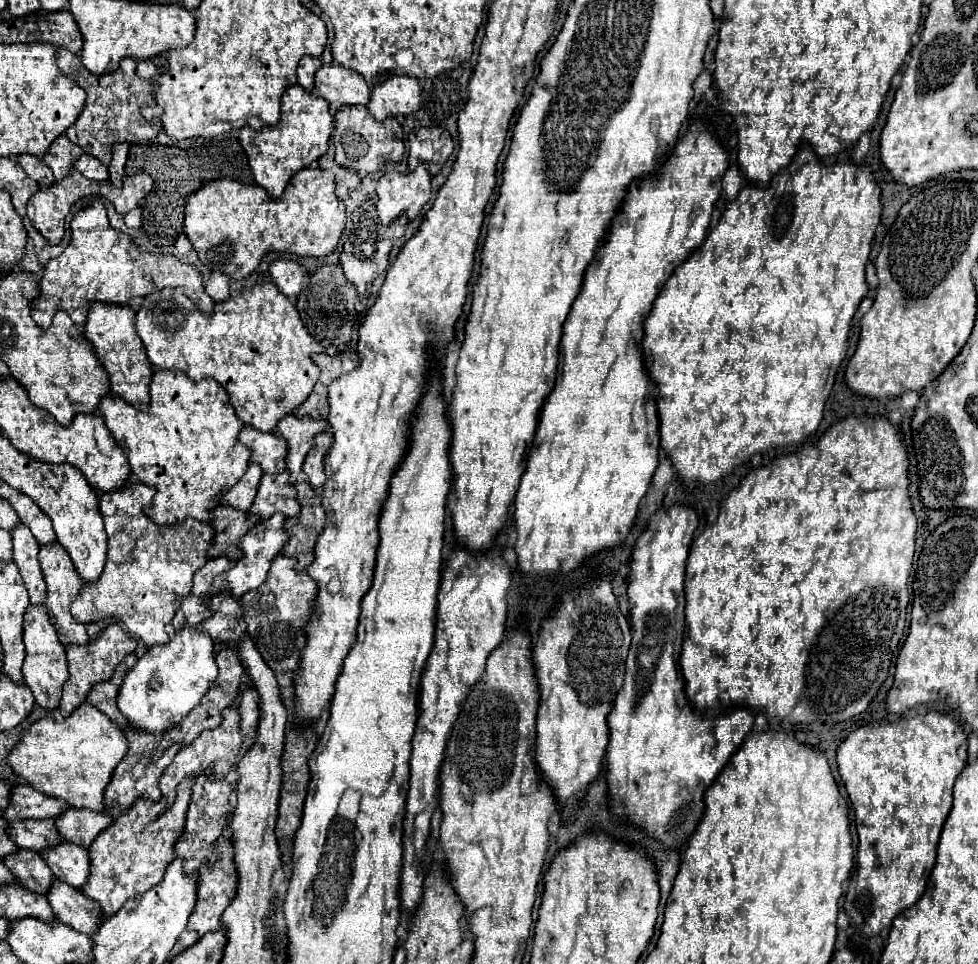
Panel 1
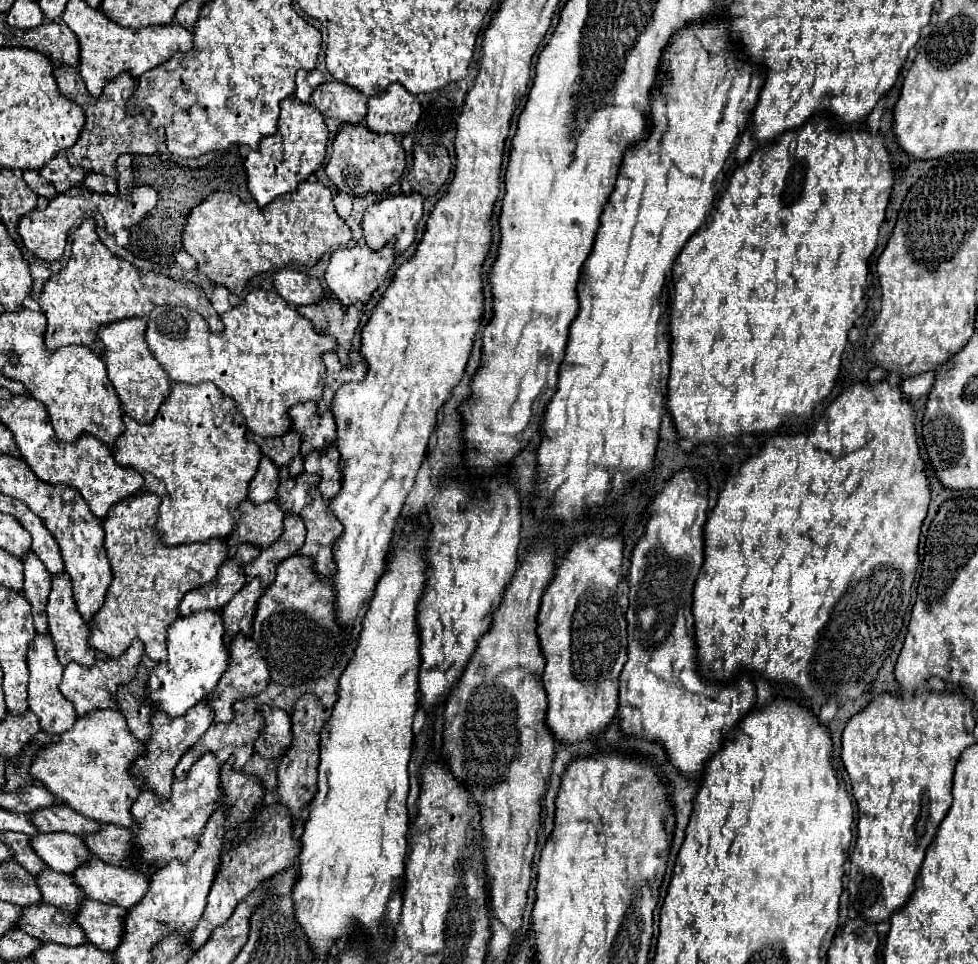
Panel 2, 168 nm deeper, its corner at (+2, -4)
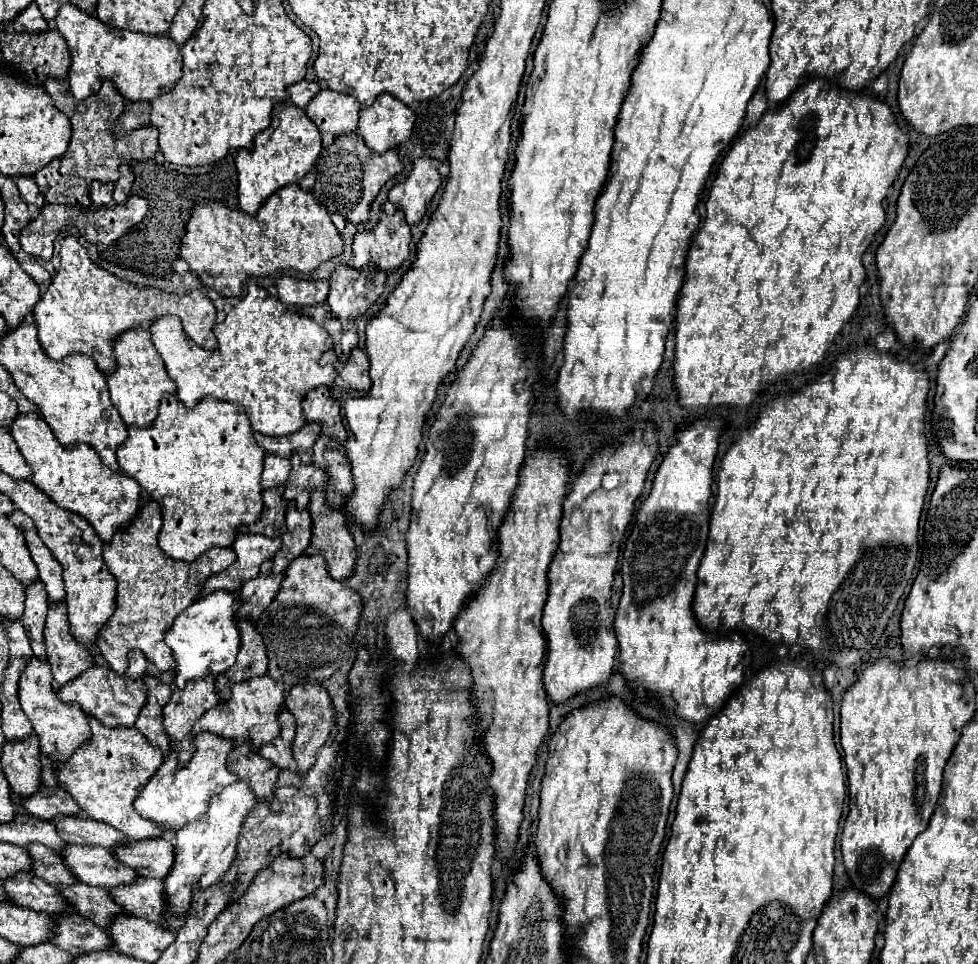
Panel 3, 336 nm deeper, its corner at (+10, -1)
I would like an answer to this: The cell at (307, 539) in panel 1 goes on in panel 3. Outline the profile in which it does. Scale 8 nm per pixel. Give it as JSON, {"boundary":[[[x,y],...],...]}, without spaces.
{"boundary":[[[316,490],[312,494],[312,500],[310,500],[310,514],[312,514],[312,520],[314,520],[314,530],[312,530],[312,542],[306,550],[306,554],[322,554],[328,562],[328,570],[332,574],[332,578],[336,580],[344,580],[344,578],[350,578],[354,574],[354,568],[356,568],[356,558],[358,558],[358,550],[356,550],[356,542],[352,538],[352,532],[348,528],[348,522],[346,522],[346,516],[338,510],[332,510],[328,504],[326,504],[326,492],[324,490]]]}

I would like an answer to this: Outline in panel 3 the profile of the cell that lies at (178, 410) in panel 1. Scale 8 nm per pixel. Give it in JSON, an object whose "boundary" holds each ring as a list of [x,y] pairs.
{"boundary":[[[164,394],[156,420],[148,430],[136,426],[128,428],[128,440],[118,448],[120,468],[160,504],[164,524],[158,536],[160,548],[174,560],[192,562],[200,558],[208,548],[230,548],[238,536],[240,526],[250,526],[260,520],[262,512],[262,486],[260,476],[264,470],[264,448],[254,440],[250,420],[240,404],[220,402],[204,398],[198,406],[186,408],[176,396]]]}

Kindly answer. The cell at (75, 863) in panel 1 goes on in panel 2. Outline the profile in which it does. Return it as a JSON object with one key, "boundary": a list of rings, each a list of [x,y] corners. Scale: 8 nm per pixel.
{"boundary":[[[98,857],[88,859],[80,871],[72,873],[72,879],[88,899],[112,903],[124,909],[136,905],[148,889],[146,875],[138,875],[132,869],[112,867]]]}

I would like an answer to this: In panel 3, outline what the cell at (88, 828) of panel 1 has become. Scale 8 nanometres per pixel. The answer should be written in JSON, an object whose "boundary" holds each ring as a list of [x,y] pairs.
{"boundary":[[[162,836],[142,842],[130,842],[124,848],[116,848],[114,856],[122,864],[134,868],[140,876],[164,880],[174,860],[174,840]]]}

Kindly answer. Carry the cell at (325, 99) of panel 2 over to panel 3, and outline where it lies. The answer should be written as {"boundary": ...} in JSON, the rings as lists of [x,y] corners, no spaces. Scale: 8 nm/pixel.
{"boundary":[[[328,88],[320,90],[306,108],[308,118],[318,126],[318,130],[334,136],[356,132],[358,112],[360,112],[360,104],[356,98],[348,94],[332,92]]]}

